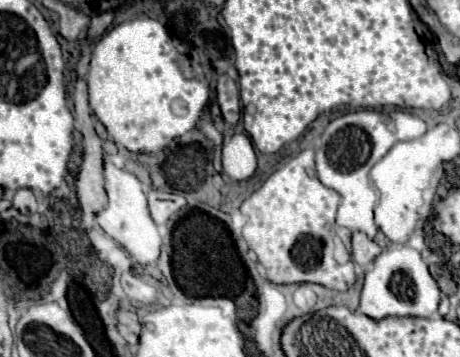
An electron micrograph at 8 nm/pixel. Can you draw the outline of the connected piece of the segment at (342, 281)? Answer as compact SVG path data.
M305 148L297 156L293 156L287 164L283 164L279 170L275 170L265 184L255 190L247 200L241 204L241 214L247 216L247 224L243 226L243 238L249 244L249 248L257 254L259 262L267 270L267 278L275 284L295 284L295 282L315 282L333 290L347 290L355 282L355 268L349 258L349 264L339 264L335 258L337 250L337 236L339 228L335 222L337 208L339 208L341 196L333 192L333 188L327 188L321 184L315 172L315 150Z

